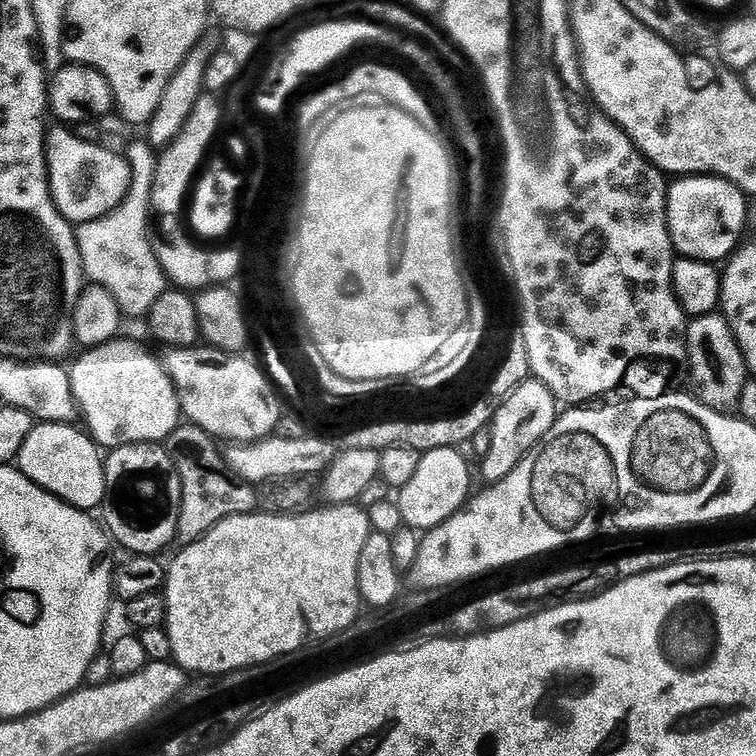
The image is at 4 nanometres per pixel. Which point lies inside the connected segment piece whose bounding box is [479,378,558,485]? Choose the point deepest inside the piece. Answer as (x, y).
(521, 419)

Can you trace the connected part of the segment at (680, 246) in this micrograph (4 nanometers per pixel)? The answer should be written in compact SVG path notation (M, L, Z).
M692 174L677 180L680 181L676 185L673 183L668 189L668 233L672 236L673 249L689 260L727 261L741 243L740 235L743 234L744 223L748 220L749 197L730 181L721 180L711 174Z

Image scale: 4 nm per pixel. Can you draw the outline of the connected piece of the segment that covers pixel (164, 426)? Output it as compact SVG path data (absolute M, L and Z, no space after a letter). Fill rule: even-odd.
M117 338L111 340L109 344L104 344L101 348L94 348L83 353L84 357L77 362L76 365L71 365L70 375L72 377L72 392L76 396L76 402L79 411L88 419L86 425L87 431L90 433L93 440L101 449L111 450L121 448L124 444L150 444L153 442L162 442L176 427L181 423L182 413L180 411L180 399L176 396L176 388L172 385L172 377L168 375L168 371L164 369L163 363L159 359L155 360L146 349L140 344L135 344L132 340L124 340L125 338Z

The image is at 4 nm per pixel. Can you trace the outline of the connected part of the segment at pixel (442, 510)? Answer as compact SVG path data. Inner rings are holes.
M459 447L439 448L421 455L414 478L398 490L400 513L407 527L417 530L436 528L468 503L473 491L472 472L460 452L463 451Z

